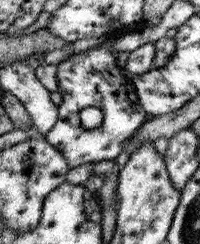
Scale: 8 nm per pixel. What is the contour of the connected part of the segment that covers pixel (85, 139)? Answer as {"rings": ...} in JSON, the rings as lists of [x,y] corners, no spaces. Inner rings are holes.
{"rings":[[[106,35],[103,37],[106,37],[106,41],[100,46],[71,55],[57,64],[58,92],[62,102],[59,107],[59,120],[45,139],[58,147],[61,154],[68,159],[69,170],[87,162],[114,160],[125,150],[125,142],[148,119],[133,88],[132,80],[117,64],[116,52],[110,47],[118,38]],[[89,106],[102,110],[104,119],[100,127],[84,129],[81,126],[78,114]]]}

